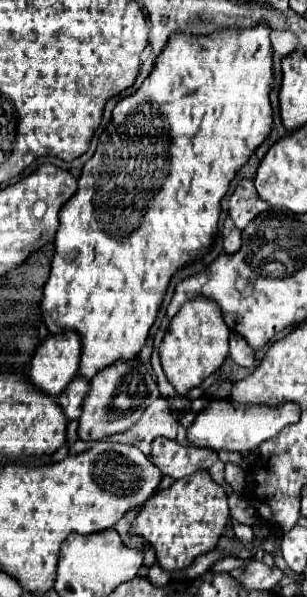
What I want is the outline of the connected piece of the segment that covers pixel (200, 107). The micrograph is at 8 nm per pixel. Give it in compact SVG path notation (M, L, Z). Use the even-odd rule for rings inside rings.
M255 26L253 30L225 30L225 34L213 34L213 38L197 38L197 36L187 36L187 34L173 34L169 38L169 46L159 54L153 72L149 78L143 82L143 86L133 94L117 102L113 110L113 118L107 126L107 130L99 138L99 146L93 154L91 160L83 166L83 174L79 178L79 190L77 194L65 202L65 206L59 212L61 224L57 230L55 238L55 254L51 262L51 274L49 280L43 286L43 298L41 298L41 314L45 320L45 326L49 334L65 334L67 330L73 330L81 338L81 364L79 364L79 376L73 378L71 384L59 394L57 404L61 406L65 418L77 420L81 414L81 402L85 394L89 392L89 382L95 372L109 368L117 360L131 362L141 348L145 346L145 340L149 336L149 330L159 314L163 296L167 292L167 286L173 278L173 274L185 266L189 266L195 256L201 250L207 250L217 234L219 226L219 216L221 216L221 198L227 194L231 180L235 174L249 162L249 158L255 154L259 144L269 136L271 132L271 100L269 92L273 86L273 50L269 42L269 28L265 26Z

